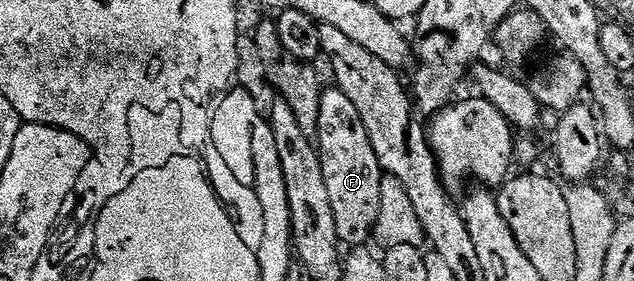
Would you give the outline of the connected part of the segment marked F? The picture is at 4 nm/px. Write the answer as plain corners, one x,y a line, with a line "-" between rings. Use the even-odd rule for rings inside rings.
337,86
327,87
320,98
320,118
316,137
318,157
336,217
336,234
343,245
362,246
373,237
376,214
380,214
380,186
383,171
372,150
368,130
360,122
360,113
352,106
352,98

